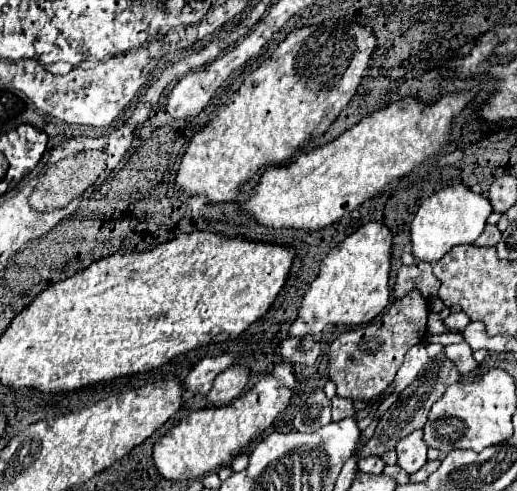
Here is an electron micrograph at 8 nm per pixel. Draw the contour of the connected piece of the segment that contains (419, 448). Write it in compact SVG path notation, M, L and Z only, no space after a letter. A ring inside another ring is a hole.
M413 431L411 435L403 437L397 447L397 465L407 471L415 473L427 463L427 445L423 441L423 431Z

